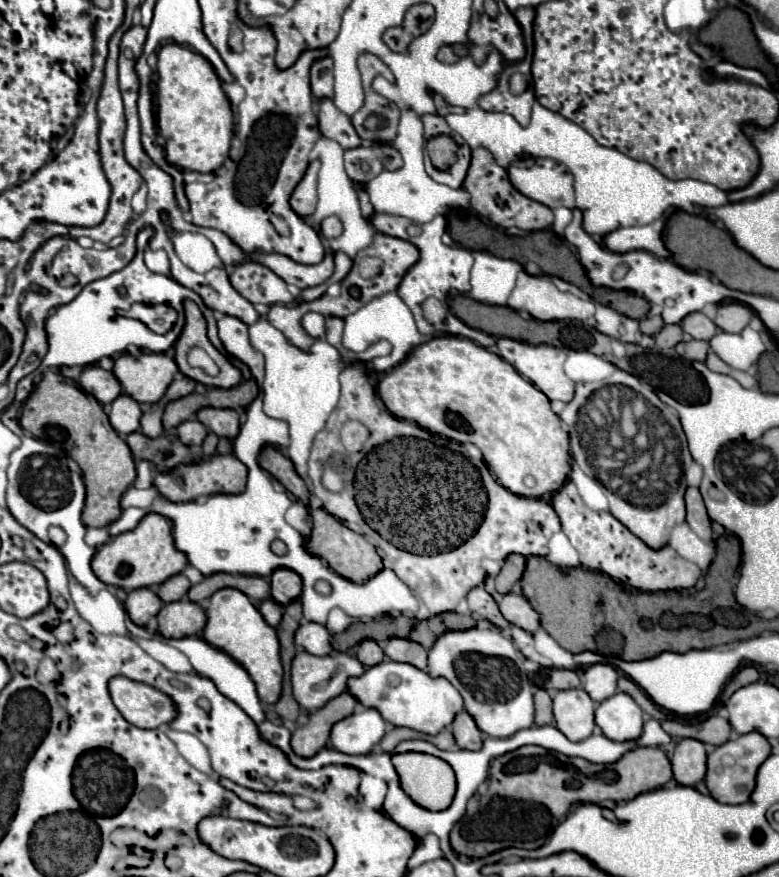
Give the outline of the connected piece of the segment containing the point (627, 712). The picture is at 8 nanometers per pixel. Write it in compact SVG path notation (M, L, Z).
M616 693L596 709L596 725L612 741L634 741L642 733L644 713L628 695Z

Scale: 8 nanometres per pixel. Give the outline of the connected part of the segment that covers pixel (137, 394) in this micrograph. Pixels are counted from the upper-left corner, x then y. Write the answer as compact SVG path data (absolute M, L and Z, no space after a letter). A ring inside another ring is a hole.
M122 353L114 361L112 373L122 383L124 393L138 403L156 403L178 373L178 365L166 353L140 353L138 357Z

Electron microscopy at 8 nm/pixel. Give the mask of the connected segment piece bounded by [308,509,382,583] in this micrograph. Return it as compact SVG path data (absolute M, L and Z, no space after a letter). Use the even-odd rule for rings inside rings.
M322 509L310 511L310 515L312 515L314 525L312 525L310 541L308 541L308 551L318 555L320 559L326 559L328 565L338 575L342 575L344 579L350 579L354 583L360 583L360 581L366 581L366 579L370 579L382 571L382 559L376 553L376 547L370 545L362 535L350 531L336 517L332 517L330 513L326 513Z

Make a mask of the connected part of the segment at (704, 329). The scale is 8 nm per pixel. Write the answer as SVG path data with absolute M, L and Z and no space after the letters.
M692 313L682 321L682 329L692 335L694 339L704 339L710 341L712 335L718 333L718 327L714 321L710 321L704 313Z

